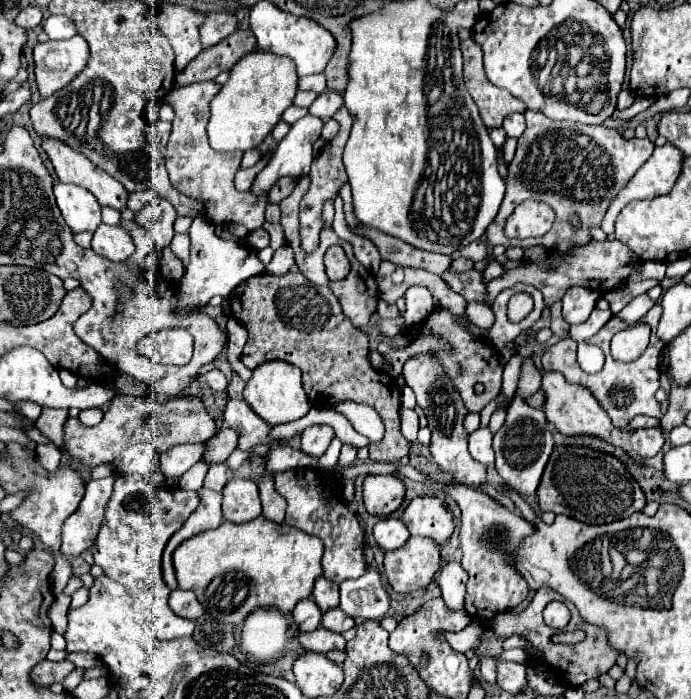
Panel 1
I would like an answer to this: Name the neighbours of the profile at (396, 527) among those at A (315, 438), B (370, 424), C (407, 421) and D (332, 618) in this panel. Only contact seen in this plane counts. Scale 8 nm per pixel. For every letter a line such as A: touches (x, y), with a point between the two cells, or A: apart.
A: apart
B: apart
C: apart
D: apart

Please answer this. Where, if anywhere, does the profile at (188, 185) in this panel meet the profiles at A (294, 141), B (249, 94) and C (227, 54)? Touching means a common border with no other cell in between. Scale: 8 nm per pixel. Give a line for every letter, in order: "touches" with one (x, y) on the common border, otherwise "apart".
A: touches (256, 194)
B: touches (206, 129)
C: touches (193, 83)

